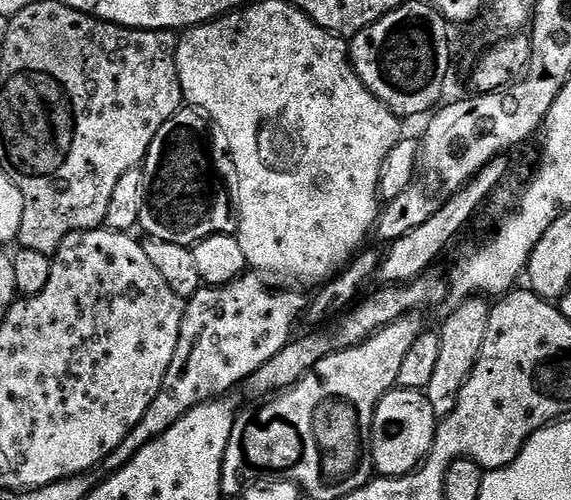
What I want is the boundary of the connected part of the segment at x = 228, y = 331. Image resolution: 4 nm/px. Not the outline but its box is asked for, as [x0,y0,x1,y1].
[101,269,309,473]

